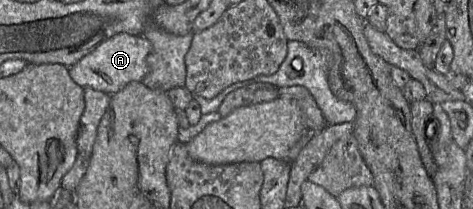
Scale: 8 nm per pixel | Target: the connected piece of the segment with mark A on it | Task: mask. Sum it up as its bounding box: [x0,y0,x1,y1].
[69,33,151,95]

